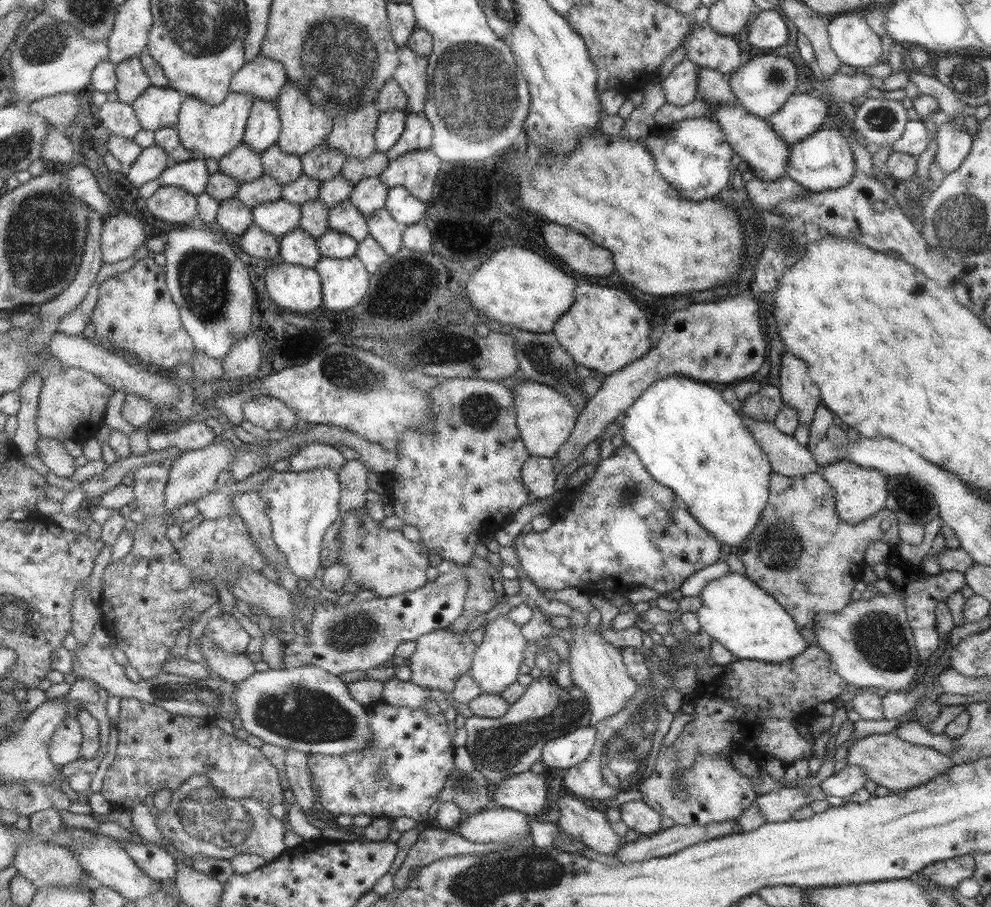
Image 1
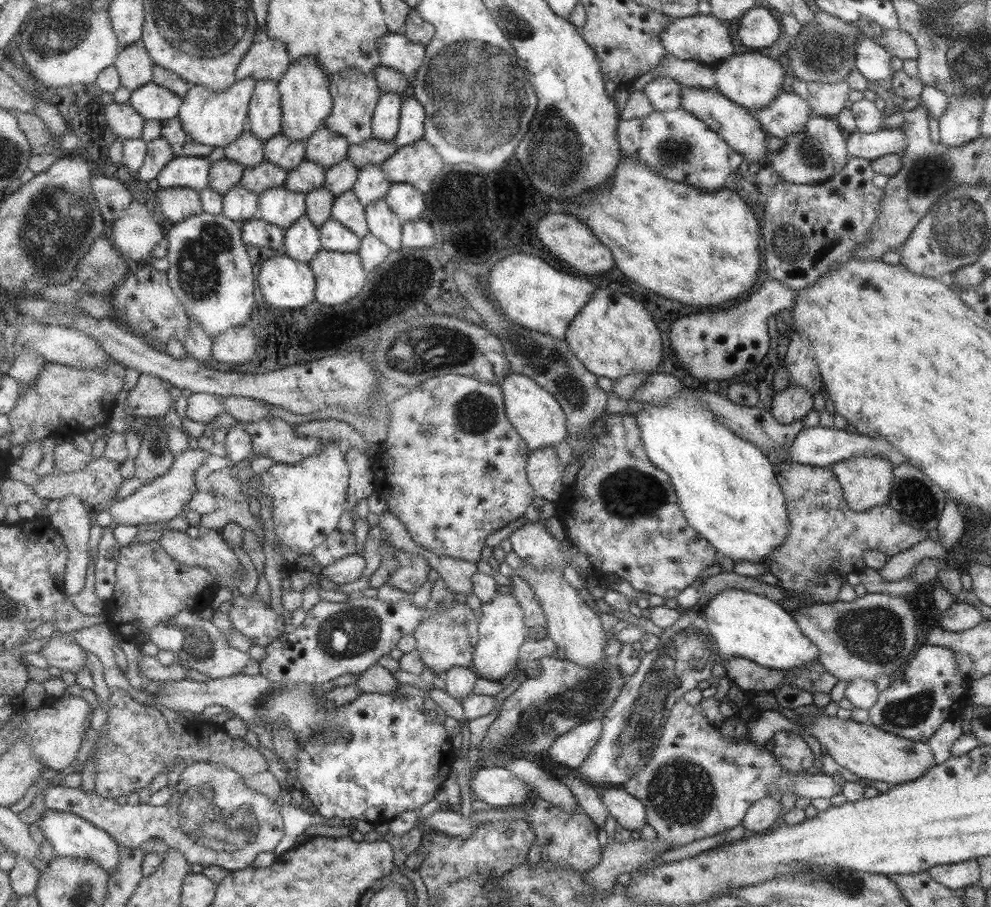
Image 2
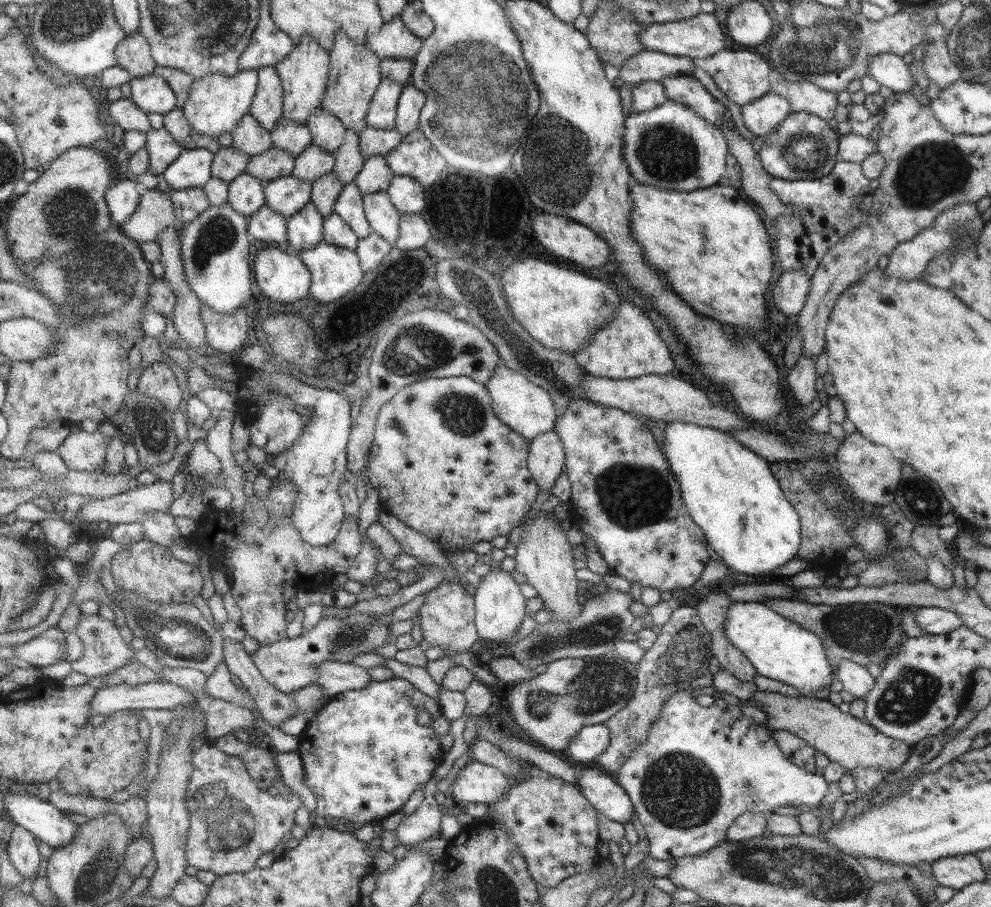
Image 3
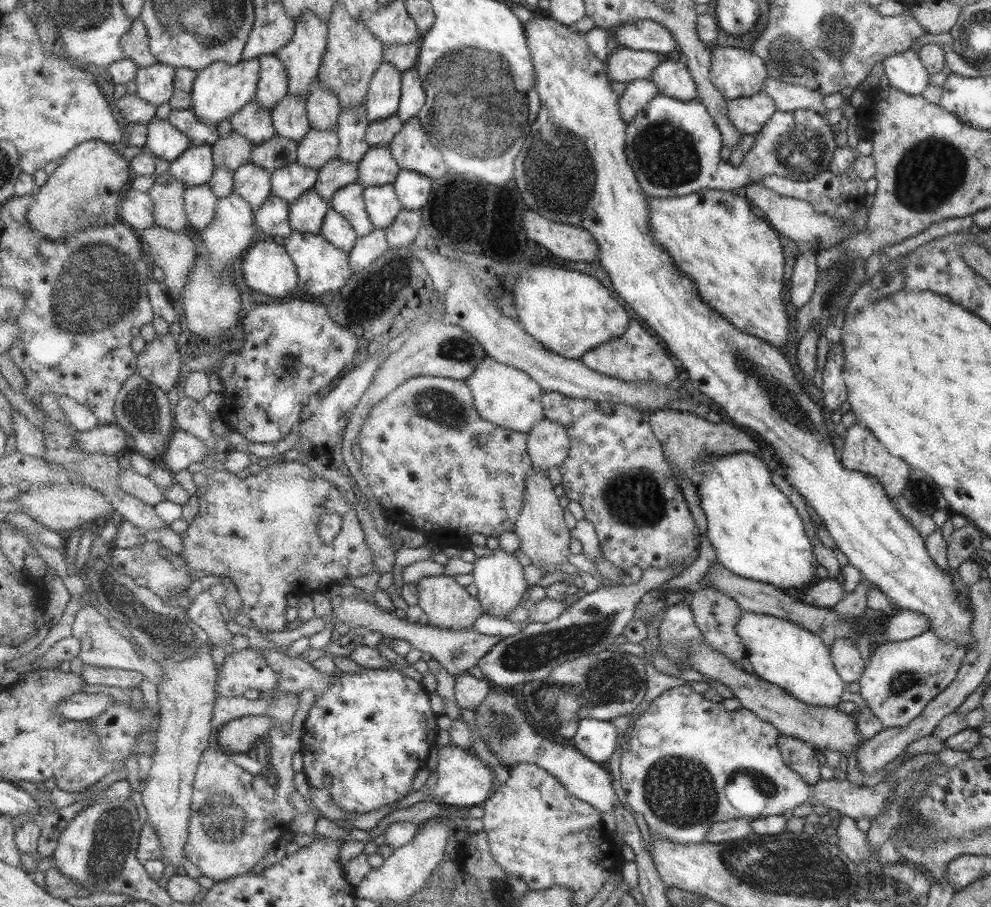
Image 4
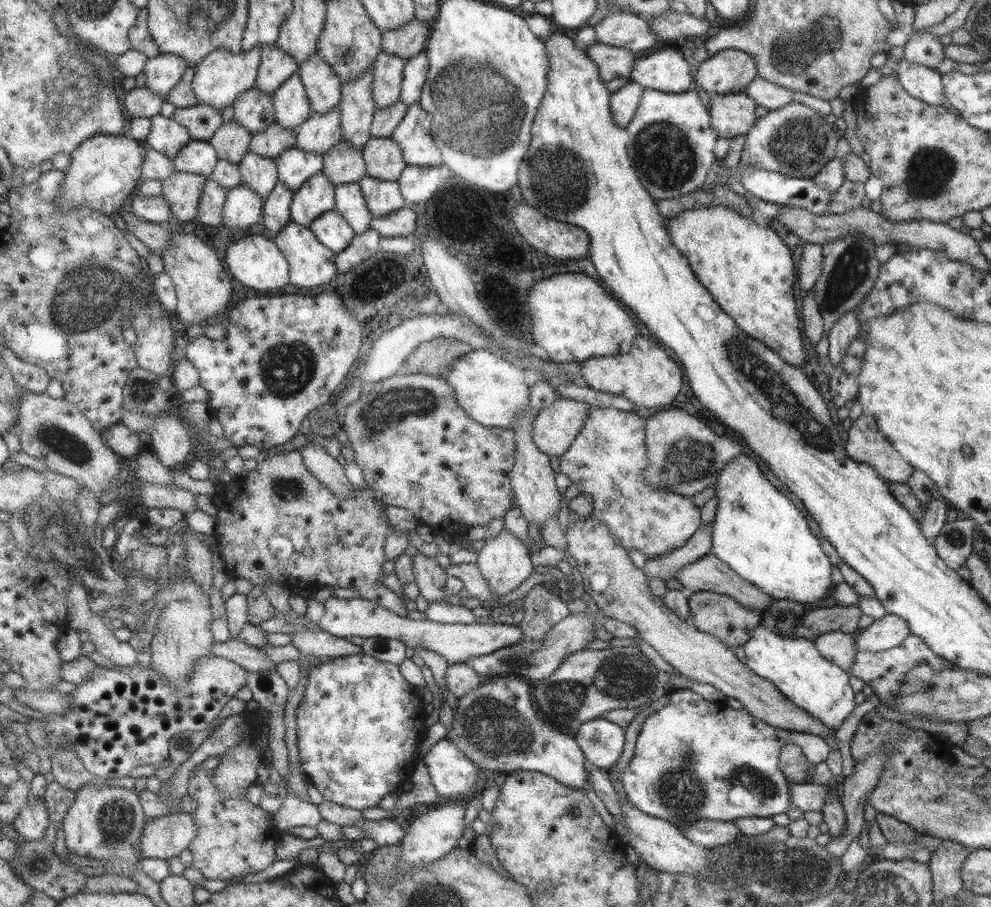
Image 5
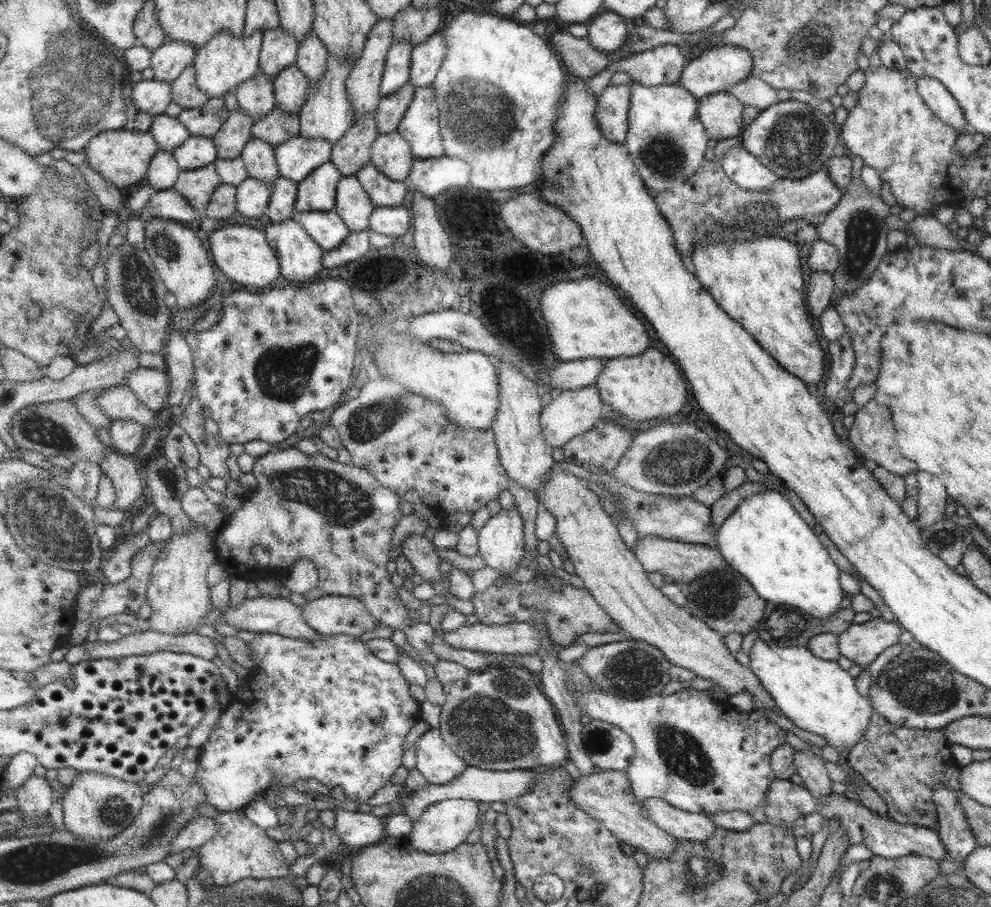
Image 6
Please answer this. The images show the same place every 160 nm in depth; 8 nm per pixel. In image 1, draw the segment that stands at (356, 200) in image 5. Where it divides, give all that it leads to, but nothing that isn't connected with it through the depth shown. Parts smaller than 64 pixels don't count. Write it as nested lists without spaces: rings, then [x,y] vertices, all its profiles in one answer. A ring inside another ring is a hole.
[[[351,199],[330,209],[329,226],[333,230],[352,236],[359,242],[363,242],[370,236],[368,218],[354,206]]]

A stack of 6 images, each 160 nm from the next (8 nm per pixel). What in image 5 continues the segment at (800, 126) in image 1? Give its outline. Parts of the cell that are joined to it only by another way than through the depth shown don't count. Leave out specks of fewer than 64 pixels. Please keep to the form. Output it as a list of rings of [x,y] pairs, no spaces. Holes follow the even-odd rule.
[[[710,92],[710,127],[719,138],[732,139],[734,136],[747,135],[757,120],[754,110],[757,108],[753,98],[744,92],[735,94],[715,94]]]

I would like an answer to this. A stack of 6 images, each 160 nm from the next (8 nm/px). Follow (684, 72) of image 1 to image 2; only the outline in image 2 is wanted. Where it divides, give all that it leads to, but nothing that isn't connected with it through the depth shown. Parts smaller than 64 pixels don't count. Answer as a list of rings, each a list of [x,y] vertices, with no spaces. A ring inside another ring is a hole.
[[[658,76],[644,84],[642,91],[655,111],[668,111],[679,107],[680,88],[674,80]]]

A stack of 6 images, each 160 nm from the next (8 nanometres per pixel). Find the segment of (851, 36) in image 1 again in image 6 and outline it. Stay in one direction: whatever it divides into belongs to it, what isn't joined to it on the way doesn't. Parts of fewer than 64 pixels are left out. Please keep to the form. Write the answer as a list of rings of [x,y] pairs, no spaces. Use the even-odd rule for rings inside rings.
[[[924,76],[916,79],[916,88],[926,106],[957,133],[968,129],[968,122],[958,102],[945,90],[945,87],[934,78]]]

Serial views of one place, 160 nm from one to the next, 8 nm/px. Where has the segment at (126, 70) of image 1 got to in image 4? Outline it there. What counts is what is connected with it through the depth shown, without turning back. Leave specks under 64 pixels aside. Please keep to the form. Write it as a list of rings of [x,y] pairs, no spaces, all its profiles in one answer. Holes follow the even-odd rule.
[[[139,16],[129,33],[122,38],[122,47],[127,59],[133,59],[139,66],[153,66],[158,58],[150,47],[150,34],[146,22]]]

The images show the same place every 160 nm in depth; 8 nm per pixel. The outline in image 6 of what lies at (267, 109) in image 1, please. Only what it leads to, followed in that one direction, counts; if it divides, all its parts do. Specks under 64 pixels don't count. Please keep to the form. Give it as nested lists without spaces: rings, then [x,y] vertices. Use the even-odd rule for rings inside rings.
[[[283,27],[267,29],[264,32],[263,48],[260,54],[260,68],[263,73],[274,78],[298,60],[300,42]]]

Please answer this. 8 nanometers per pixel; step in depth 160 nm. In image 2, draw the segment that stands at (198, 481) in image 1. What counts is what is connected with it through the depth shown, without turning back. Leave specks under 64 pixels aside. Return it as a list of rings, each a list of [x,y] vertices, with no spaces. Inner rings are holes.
[[[200,448],[177,454],[176,462],[163,476],[141,486],[132,495],[112,502],[108,512],[112,515],[114,522],[118,525],[137,526],[137,524],[148,525],[179,518],[181,510],[184,510],[184,506],[196,492],[194,472],[204,463],[207,455],[209,453]]]

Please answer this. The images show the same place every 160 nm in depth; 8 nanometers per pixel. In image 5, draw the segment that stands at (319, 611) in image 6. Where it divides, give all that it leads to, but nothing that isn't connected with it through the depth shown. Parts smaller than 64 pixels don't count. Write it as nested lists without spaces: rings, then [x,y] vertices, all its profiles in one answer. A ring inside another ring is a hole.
[[[329,596],[325,602],[325,608],[327,608],[326,616],[323,616],[318,623],[325,632],[333,634],[333,636],[345,638],[356,638],[356,639],[369,639],[372,637],[384,637],[393,638],[398,645],[409,646],[409,648],[425,648],[427,652],[435,652],[439,654],[449,666],[451,664],[466,663],[469,658],[475,658],[475,656],[485,656],[485,654],[491,654],[495,650],[501,648],[513,646],[521,639],[525,638],[522,634],[522,630],[518,626],[503,625],[496,623],[495,625],[489,626],[489,624],[441,624],[431,622],[431,620],[412,620],[399,617],[395,615],[395,612],[391,612],[387,608],[383,608],[376,602],[367,601],[366,599],[359,596],[358,598],[339,599],[337,597]]]

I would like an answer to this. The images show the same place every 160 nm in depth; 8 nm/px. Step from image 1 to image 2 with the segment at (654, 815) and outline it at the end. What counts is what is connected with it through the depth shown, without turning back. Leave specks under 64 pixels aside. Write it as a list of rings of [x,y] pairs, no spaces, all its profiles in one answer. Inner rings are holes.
[[[621,786],[603,787],[600,801],[619,826],[630,831],[638,831],[646,824],[645,807],[639,799],[630,795]]]

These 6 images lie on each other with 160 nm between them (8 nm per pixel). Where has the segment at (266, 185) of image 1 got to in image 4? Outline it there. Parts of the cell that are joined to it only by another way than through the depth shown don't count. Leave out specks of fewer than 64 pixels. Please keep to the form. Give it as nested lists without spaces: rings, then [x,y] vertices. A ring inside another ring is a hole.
[[[276,135],[265,144],[255,146],[252,153],[252,163],[263,170],[274,173],[275,170],[298,162],[300,143]]]

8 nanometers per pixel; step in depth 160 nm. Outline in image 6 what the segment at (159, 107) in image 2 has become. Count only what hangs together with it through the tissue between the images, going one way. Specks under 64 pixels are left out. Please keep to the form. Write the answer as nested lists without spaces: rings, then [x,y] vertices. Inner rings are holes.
[[[169,40],[155,49],[151,66],[156,72],[155,79],[175,82],[188,66],[194,64],[198,49],[193,43],[180,40]]]

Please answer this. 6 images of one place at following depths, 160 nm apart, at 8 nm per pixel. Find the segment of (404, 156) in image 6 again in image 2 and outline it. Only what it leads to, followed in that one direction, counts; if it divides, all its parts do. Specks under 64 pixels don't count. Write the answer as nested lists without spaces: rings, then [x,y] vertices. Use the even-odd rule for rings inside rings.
[[[381,165],[365,166],[360,170],[358,182],[354,191],[363,206],[369,206],[377,200],[386,199],[392,188],[392,183],[388,180],[387,174],[383,172]]]

